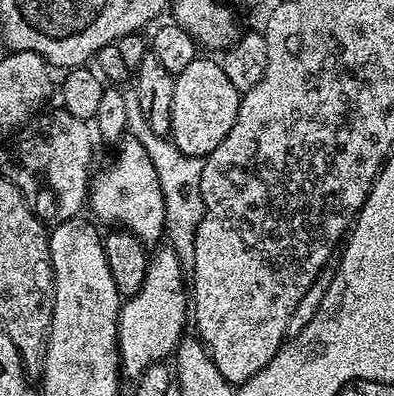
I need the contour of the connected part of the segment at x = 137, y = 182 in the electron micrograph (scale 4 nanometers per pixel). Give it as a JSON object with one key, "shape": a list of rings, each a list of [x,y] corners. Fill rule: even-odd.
{"shape":[[[132,136],[126,137],[117,148],[113,163],[102,174],[92,175],[87,191],[88,209],[93,209],[92,217],[98,223],[110,222],[113,228],[132,234],[142,244],[157,242],[160,238],[162,241],[165,234],[165,201],[151,156],[147,156],[143,144]]]}

